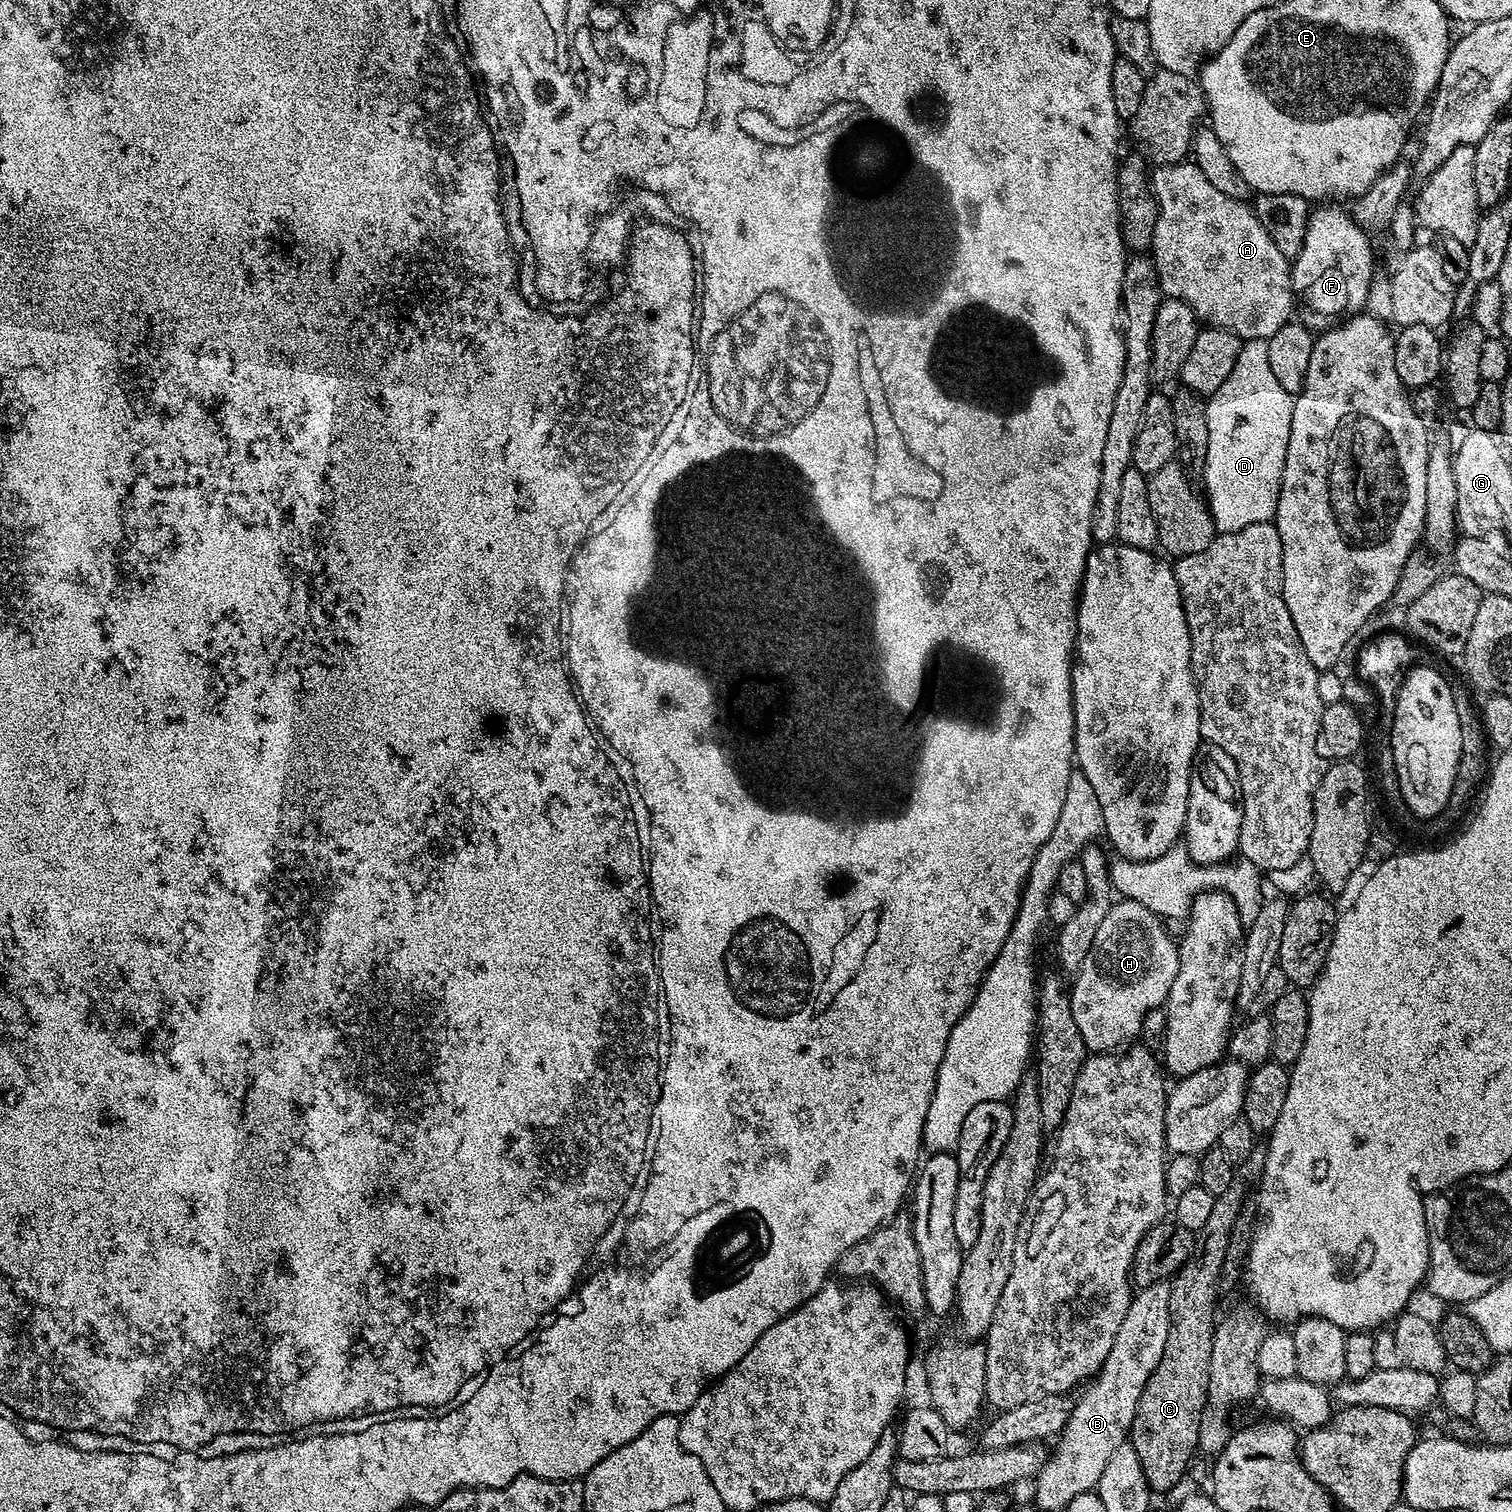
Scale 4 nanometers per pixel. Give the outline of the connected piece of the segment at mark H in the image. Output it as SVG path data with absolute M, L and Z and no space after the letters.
M1124 898L1113 903L1110 914L1098 926L1090 954L1070 984L1072 1017L1089 1053L1114 1052L1131 1045L1143 1030L1144 1019L1167 1001L1174 974L1178 974L1180 950L1164 924L1146 906Z

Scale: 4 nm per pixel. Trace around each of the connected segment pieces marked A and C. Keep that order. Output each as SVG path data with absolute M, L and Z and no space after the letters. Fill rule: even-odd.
M1194 162L1162 164L1150 172L1152 196L1158 206L1158 222L1150 259L1156 268L1161 293L1182 299L1196 319L1213 328L1225 328L1245 340L1269 340L1293 319L1292 265L1262 230L1255 211L1245 201L1230 198L1212 185Z
M1257 1146L1240 1164L1235 1165L1235 1180L1228 1190L1216 1198L1206 1226L1198 1234L1188 1261L1170 1280L1170 1326L1166 1334L1166 1350L1158 1358L1158 1366L1150 1374L1130 1433L1130 1443L1148 1476L1153 1493L1168 1492L1184 1476L1192 1455L1197 1455L1200 1443L1200 1415L1208 1403L1208 1375L1212 1335L1216 1333L1216 1299L1221 1299L1219 1275L1226 1257L1234 1220L1242 1209L1248 1187L1255 1185L1266 1166L1267 1147Z

